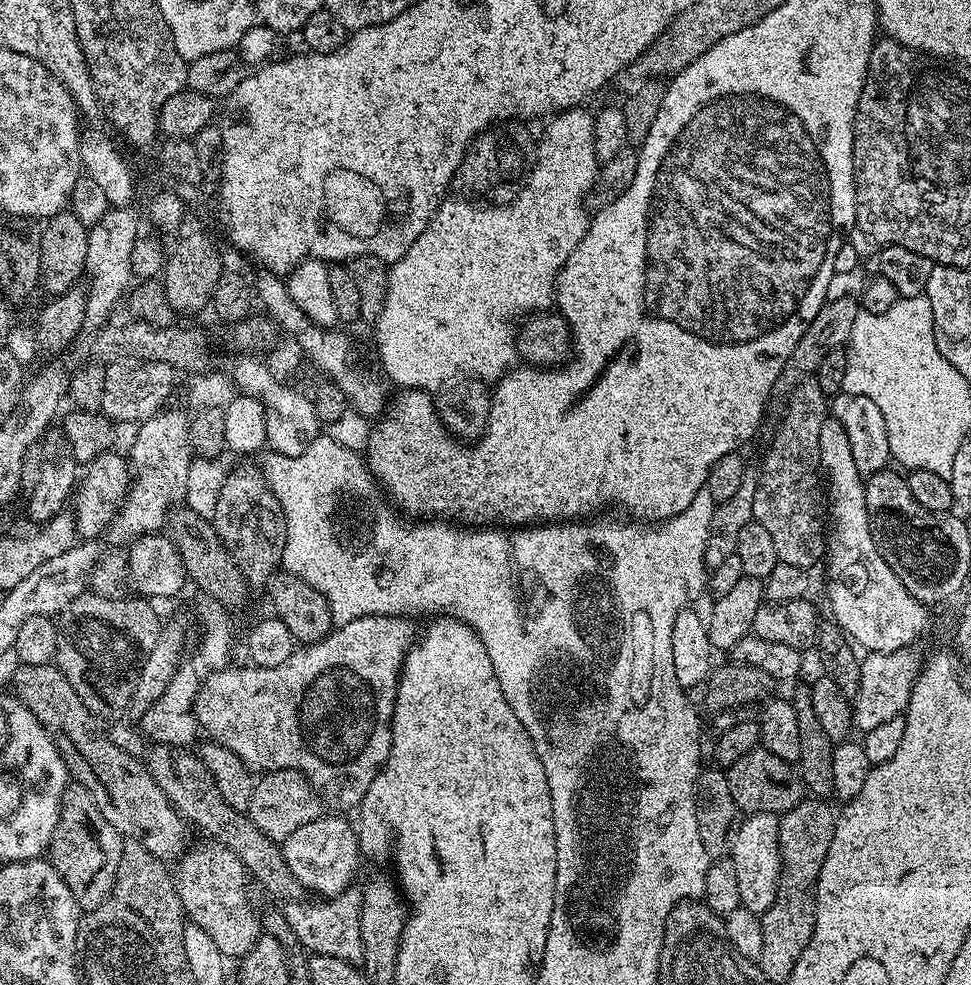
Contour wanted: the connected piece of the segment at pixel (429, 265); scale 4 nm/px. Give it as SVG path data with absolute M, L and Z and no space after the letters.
M577 106L568 109L567 112L557 112L547 121L544 133L538 136L538 147L534 153L534 163L520 189L519 194L508 204L499 206L481 206L476 202L469 202L464 198L446 198L438 206L438 210L430 218L426 230L418 234L418 242L402 254L402 258L388 268L388 289L386 290L386 302L382 306L382 314L374 322L376 328L376 352L380 355L380 364L384 367L383 375L401 384L401 389L419 388L421 392L431 393L439 390L453 378L479 378L481 381L499 381L517 363L516 338L518 335L518 323L516 319L520 315L535 314L547 309L548 304L553 303L556 291L556 277L560 275L560 268L574 254L578 242L586 234L590 223L590 212L586 207L586 197L592 191L592 185L596 182L598 163L594 152L594 120L593 113L583 112L583 107Z

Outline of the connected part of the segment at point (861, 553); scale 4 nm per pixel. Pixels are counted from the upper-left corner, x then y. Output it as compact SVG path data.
M824 419L818 446L822 476L826 481L826 516L830 521L826 565L831 619L839 624L849 640L868 652L907 649L927 630L929 609L898 582L898 574L886 566L874 546L866 514L865 477L861 476L858 466L854 466L854 454L850 454L850 444L837 420Z

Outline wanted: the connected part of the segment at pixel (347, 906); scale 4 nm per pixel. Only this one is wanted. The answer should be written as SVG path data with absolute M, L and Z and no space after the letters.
M349 886L337 896L321 899L320 904L311 904L305 898L292 898L282 908L283 916L290 930L297 935L297 942L309 953L330 958L342 958L347 964L359 965L363 958L362 932L360 930L360 901L362 892L359 887Z

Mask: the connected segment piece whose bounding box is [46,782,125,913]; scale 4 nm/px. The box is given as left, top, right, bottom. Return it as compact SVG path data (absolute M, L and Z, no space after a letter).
M75 782L69 783L64 789L58 826L48 844L46 856L51 860L54 870L58 870L62 882L70 886L70 894L74 894L74 902L81 913L98 910L98 906L106 902L118 874L124 842L125 837L114 830L106 818L102 818L94 798L90 798L84 787Z

